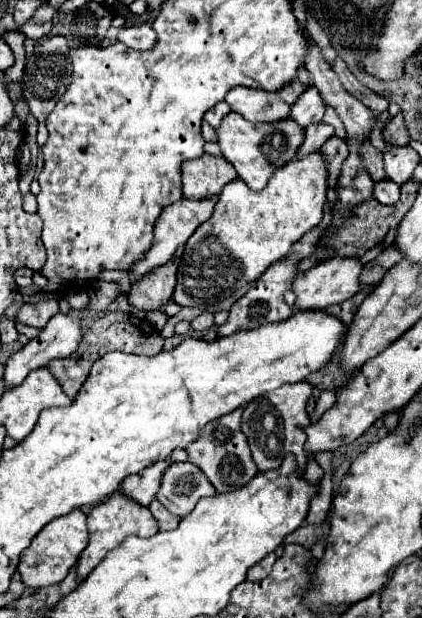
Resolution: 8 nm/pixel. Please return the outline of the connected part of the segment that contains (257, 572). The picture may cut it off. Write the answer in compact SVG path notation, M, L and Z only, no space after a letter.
M269 553L267 557L263 557L263 561L259 561L259 565L253 565L253 567L249 569L247 579L249 579L249 581L261 581L261 579L265 579L265 577L271 573L271 567L273 567L275 559L277 559L275 553Z

